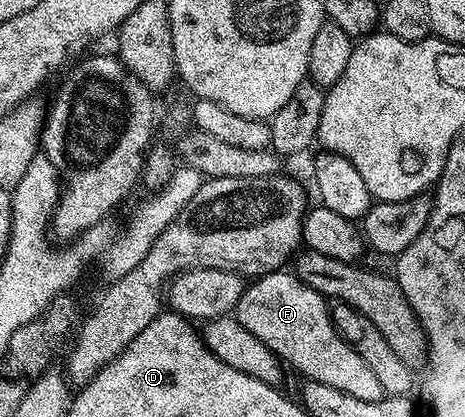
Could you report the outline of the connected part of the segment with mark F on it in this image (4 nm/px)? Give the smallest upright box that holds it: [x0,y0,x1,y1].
[236,271,384,400]

